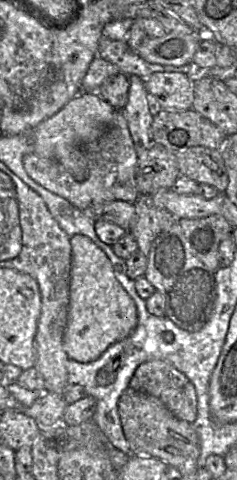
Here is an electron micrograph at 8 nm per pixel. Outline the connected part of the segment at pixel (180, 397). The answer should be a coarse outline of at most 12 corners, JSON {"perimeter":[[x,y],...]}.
{"perimeter":[[168,361],[140,364],[129,386],[181,420],[197,417],[195,386]]}

